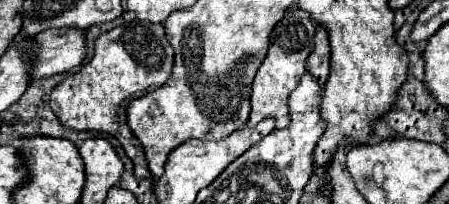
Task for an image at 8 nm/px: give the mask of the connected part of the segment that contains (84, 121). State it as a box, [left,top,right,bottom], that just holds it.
[50,19,174,185]

